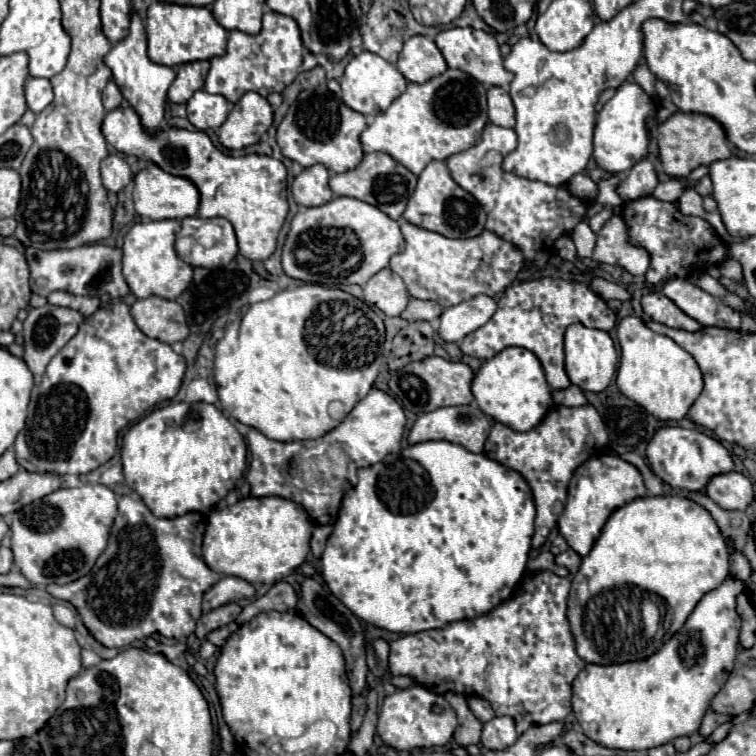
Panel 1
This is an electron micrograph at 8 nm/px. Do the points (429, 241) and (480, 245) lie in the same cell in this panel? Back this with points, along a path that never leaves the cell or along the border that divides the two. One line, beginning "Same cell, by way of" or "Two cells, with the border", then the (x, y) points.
Same cell, by way of (455, 245)

